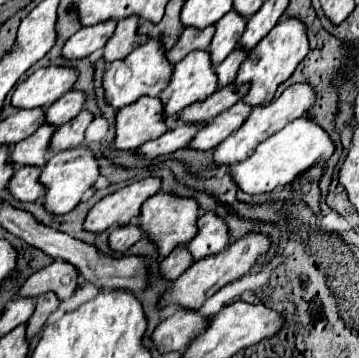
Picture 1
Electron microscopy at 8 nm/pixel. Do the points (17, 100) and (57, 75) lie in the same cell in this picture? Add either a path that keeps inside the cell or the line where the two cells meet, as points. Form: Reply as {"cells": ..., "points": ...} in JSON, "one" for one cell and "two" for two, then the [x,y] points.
{"cells":"one","points":[[31,85],[46,78]]}

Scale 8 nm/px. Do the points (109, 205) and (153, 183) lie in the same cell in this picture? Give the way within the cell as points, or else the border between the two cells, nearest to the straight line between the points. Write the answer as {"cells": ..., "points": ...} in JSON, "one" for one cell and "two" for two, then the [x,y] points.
{"cells":"one","points":[[116,200]]}

